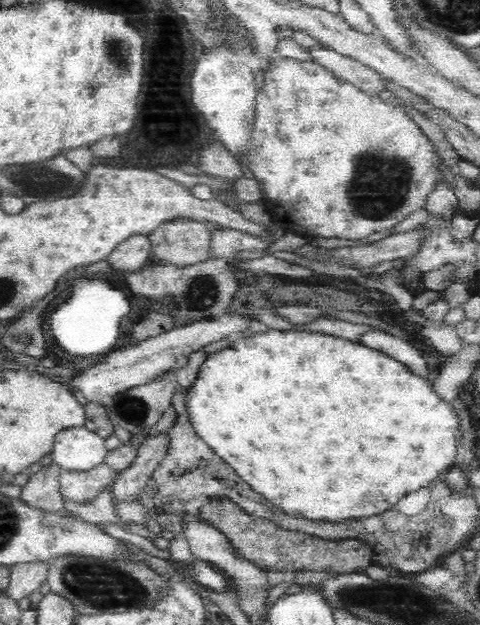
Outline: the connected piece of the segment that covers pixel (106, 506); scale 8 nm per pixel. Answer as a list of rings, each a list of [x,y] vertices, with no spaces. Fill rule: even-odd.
[[[112,469],[109,482],[103,487],[103,490],[97,496],[90,500],[86,505],[82,504],[80,508],[71,506],[82,520],[89,524],[99,525],[103,523],[116,523],[112,513],[115,495],[113,495],[113,486],[121,476],[121,469]]]

